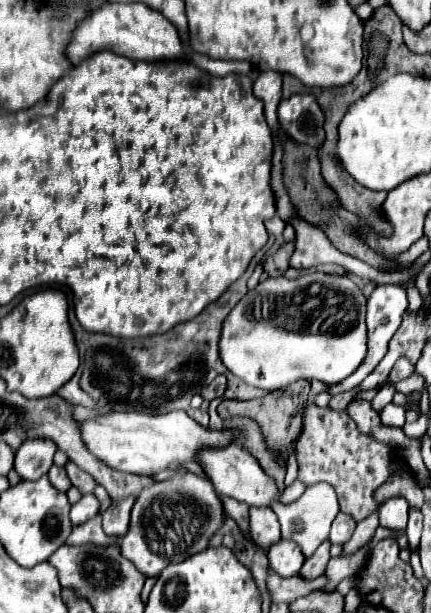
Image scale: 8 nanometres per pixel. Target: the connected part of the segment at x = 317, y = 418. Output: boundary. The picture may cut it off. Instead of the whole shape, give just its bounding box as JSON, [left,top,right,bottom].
[297,404,399,522]

